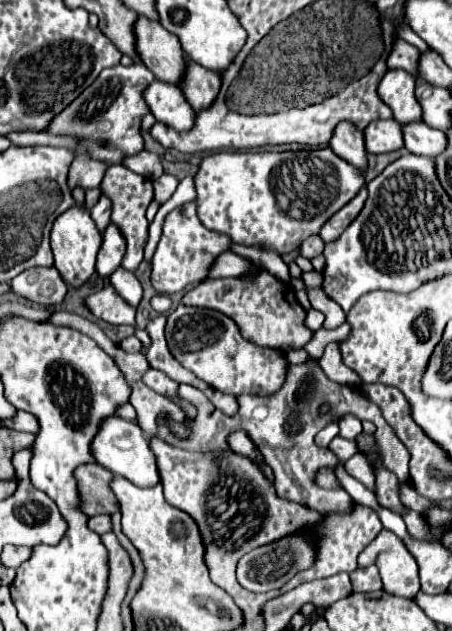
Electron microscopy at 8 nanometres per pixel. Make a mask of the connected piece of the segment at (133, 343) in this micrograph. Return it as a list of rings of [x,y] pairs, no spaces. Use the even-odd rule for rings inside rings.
[[[130,336],[130,338],[126,338],[126,340],[120,342],[120,348],[122,348],[124,352],[136,354],[136,352],[142,352],[142,350],[144,350],[144,344],[142,344],[136,336]]]

